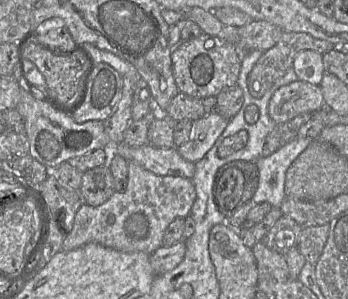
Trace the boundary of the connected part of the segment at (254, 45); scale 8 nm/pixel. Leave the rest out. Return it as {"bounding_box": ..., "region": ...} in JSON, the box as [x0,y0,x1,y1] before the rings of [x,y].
{"bounding_box":[234,21,284,63],"region":[[[252,21],[238,29],[240,41],[234,46],[240,53],[241,63],[249,51],[267,51],[274,47],[284,33],[278,26],[266,21]]]}

